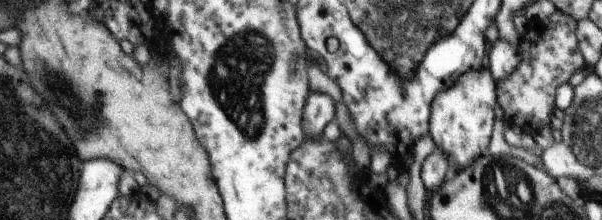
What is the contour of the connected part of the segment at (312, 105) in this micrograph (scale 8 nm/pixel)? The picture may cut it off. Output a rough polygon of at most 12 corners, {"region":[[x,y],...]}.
{"region":[[309,92],[304,103],[305,136],[319,136],[334,116],[335,102]]}

